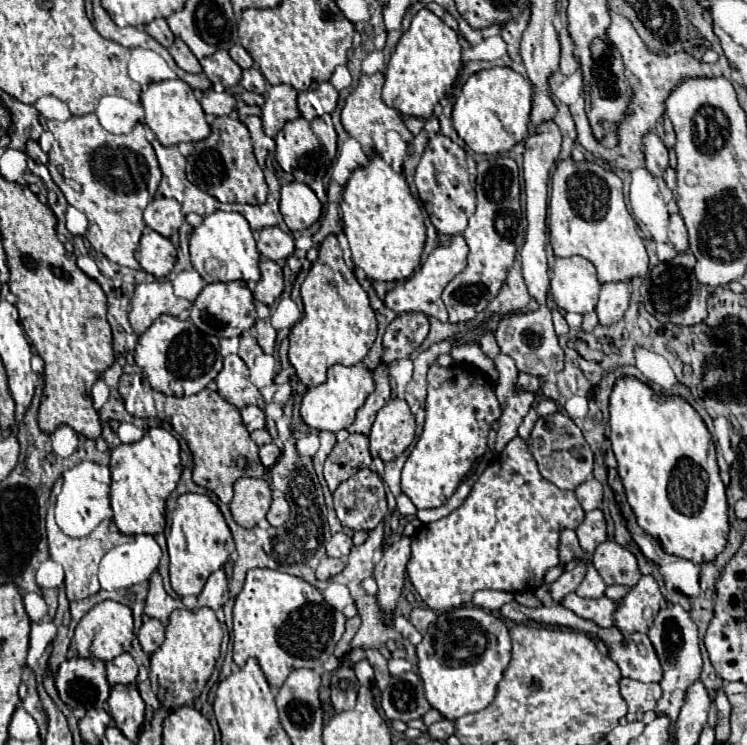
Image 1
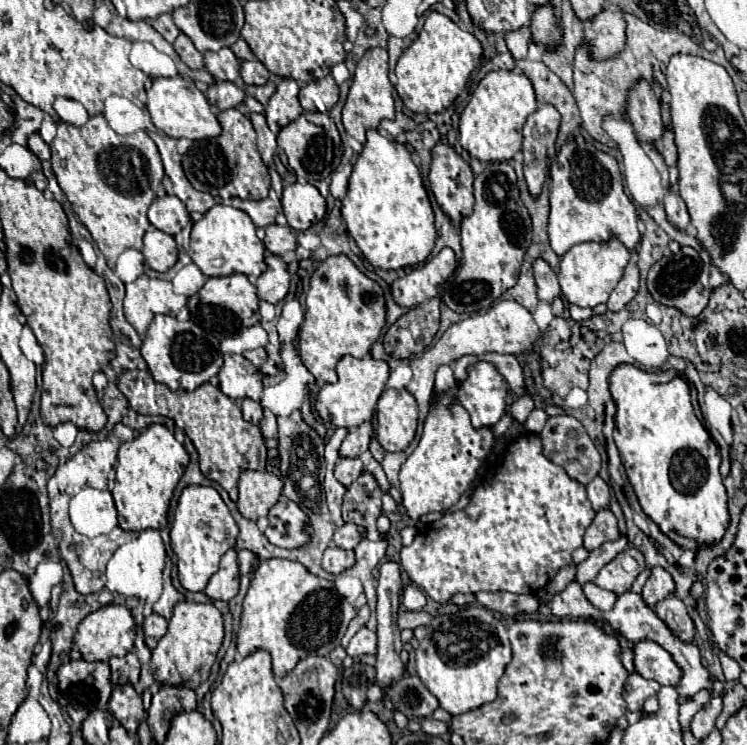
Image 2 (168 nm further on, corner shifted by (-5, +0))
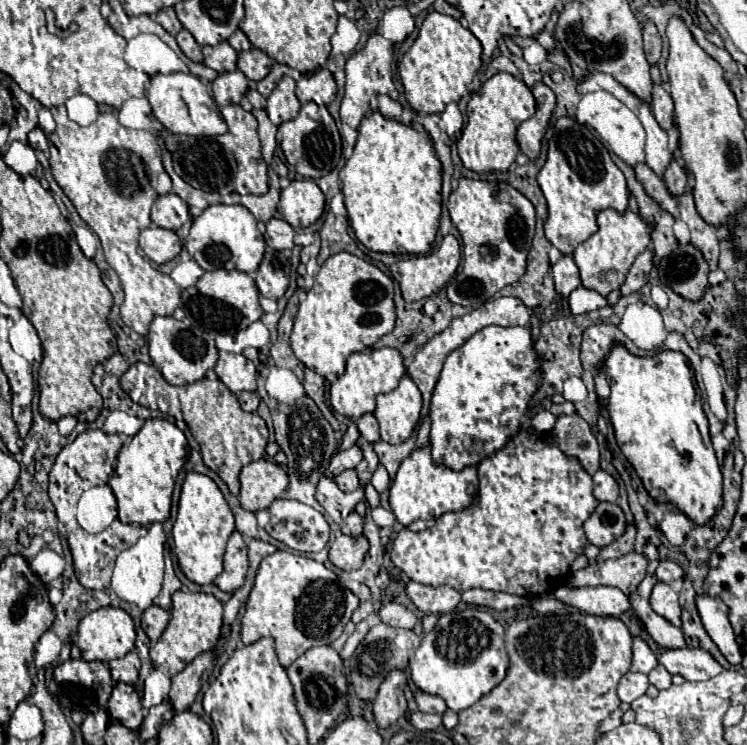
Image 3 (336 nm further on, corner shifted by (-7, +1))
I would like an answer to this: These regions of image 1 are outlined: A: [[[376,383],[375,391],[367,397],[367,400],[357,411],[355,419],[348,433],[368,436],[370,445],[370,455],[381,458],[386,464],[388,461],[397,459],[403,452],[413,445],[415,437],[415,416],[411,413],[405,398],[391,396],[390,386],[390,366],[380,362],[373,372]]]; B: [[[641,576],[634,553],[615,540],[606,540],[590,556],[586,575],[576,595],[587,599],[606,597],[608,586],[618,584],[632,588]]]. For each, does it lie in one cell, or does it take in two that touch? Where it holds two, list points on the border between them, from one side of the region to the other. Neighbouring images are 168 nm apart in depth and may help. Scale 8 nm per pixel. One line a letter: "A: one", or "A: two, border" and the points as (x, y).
A: two, border (391, 396), (376, 412), (368, 435)
B: two, border (590, 561), (598, 574), (607, 586)

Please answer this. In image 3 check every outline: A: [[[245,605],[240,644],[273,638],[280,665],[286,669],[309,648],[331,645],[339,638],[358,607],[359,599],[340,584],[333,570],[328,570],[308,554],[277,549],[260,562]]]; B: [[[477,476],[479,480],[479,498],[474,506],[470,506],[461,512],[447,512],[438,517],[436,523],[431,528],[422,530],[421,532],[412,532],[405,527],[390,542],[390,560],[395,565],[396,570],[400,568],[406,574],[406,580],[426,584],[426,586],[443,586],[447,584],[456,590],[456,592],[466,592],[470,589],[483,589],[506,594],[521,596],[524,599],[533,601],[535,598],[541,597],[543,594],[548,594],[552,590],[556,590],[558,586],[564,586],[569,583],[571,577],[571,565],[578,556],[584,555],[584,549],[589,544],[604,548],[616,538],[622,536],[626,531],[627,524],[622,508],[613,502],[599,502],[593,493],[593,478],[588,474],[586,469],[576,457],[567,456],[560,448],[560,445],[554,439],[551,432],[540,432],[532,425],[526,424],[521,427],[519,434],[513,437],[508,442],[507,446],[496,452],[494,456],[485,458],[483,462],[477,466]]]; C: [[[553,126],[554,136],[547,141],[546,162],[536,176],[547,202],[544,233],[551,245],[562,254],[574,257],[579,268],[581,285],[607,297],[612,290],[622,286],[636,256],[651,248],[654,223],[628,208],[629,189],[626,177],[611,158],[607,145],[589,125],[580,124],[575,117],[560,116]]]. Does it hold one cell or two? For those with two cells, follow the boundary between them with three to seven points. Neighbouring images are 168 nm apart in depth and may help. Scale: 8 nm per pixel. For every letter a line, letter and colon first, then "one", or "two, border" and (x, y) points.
A: one
B: two, border (599, 502), (582, 524), (583, 533), (589, 543)
C: two, border (627, 206), (622, 212), (610, 206), (602, 209), (595, 217), (596, 230), (571, 255)

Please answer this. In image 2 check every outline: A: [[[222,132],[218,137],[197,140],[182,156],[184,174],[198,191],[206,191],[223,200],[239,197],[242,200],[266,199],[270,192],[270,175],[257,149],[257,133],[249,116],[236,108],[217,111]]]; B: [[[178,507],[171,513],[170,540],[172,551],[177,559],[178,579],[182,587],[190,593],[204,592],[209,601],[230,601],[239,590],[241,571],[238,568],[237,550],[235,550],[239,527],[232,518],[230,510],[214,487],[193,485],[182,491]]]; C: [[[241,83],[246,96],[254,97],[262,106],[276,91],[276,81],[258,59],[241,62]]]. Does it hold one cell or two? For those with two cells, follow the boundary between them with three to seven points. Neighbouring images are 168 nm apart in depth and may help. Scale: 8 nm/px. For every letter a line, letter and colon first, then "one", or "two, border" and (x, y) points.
A: one
B: two, border (234, 548), (230, 548), (220, 558), (218, 568), (209, 577), (203, 591)
C: two, border (272, 79), (260, 85), (242, 85)

